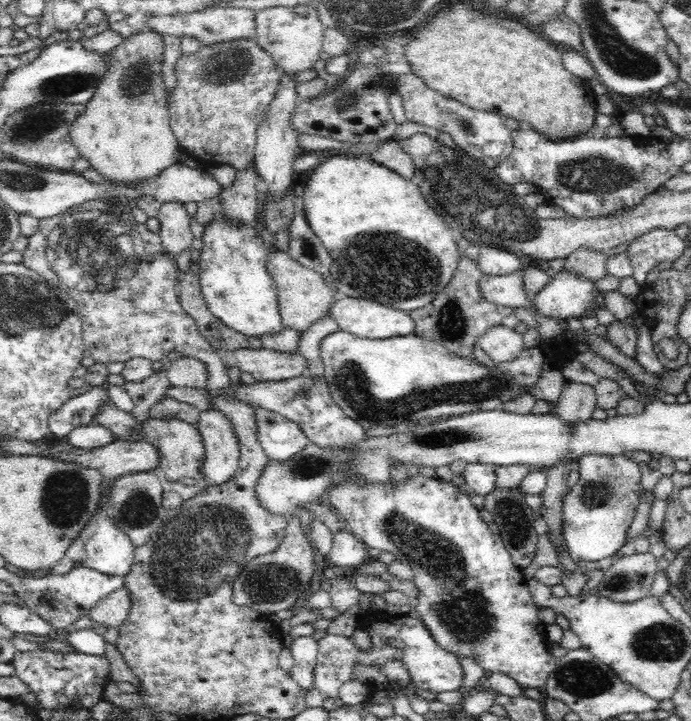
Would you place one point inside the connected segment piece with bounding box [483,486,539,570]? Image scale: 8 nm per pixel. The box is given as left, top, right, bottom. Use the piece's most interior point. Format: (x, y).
(515, 520)

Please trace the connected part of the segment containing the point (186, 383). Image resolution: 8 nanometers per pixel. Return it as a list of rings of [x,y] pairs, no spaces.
[[[180,356],[179,359],[171,362],[170,368],[167,369],[167,375],[172,386],[204,390],[208,371],[201,360],[191,356]]]

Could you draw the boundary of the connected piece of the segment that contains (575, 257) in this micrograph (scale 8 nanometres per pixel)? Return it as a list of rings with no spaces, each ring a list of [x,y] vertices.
[[[578,248],[567,256],[563,270],[586,280],[597,281],[607,274],[607,258],[606,251],[594,252],[587,248]]]

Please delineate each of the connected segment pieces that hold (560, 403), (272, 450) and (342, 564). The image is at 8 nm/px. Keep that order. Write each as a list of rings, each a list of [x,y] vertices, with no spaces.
[[[569,381],[561,390],[561,397],[555,402],[555,413],[562,421],[578,425],[592,419],[593,411],[598,408],[593,386]]]
[[[253,408],[257,423],[257,436],[265,456],[272,463],[286,463],[296,457],[309,444],[302,429],[284,419],[281,414],[264,408]]]
[[[347,528],[333,532],[333,546],[325,559],[325,563],[335,569],[356,570],[360,564],[370,560],[369,548],[366,543],[356,539]]]

